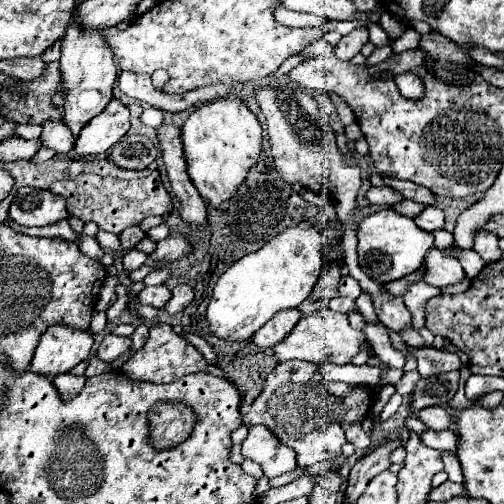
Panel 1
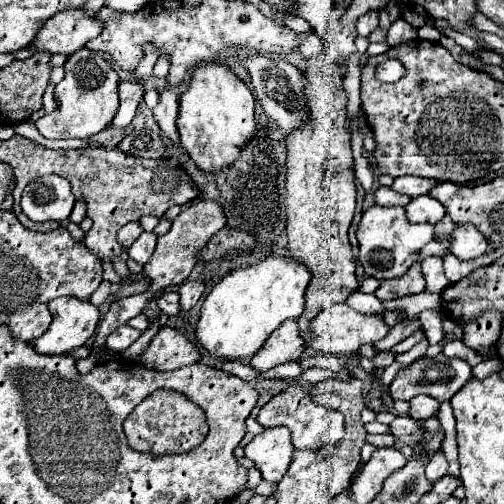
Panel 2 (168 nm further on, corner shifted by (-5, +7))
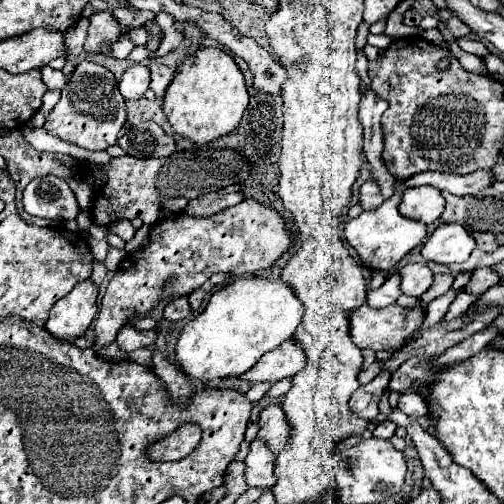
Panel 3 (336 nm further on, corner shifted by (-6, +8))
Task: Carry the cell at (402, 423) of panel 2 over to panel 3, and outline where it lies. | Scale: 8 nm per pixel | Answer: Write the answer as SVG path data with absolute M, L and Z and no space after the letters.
M384 420L384 422L380 422L380 424L374 428L372 436L374 436L374 438L390 438L390 436L394 436L394 430L396 430L396 424L394 424L392 420Z

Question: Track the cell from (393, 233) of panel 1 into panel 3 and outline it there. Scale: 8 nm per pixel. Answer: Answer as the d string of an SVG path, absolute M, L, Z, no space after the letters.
M401 183L395 184L395 192L392 198L384 200L380 204L380 208L362 212L360 216L352 218L350 222L346 222L346 240L348 244L360 254L362 262L372 270L372 272L392 272L394 266L402 260L402 256L406 256L412 248L416 248L418 244L422 244L428 236L426 232L426 224L418 222L418 220L410 220L406 216L402 216L398 212L398 204L400 204L400 196L404 192L404 186Z

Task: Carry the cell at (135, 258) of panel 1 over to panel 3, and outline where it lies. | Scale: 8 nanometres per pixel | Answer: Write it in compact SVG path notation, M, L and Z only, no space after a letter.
M142 226L140 230L136 230L134 238L130 242L126 242L126 252L134 252L134 250L142 248L146 244L146 238L148 238L148 226Z

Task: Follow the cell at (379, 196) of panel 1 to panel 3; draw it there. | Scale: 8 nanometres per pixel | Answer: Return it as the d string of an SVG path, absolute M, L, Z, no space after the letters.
M482 170L482 172L470 172L466 176L460 174L444 174L444 172L420 172L414 174L406 180L406 188L416 188L416 186L436 186L438 190L448 190L450 194L456 196L468 196L468 194L476 194L482 188L488 188L490 184L494 184L494 170Z

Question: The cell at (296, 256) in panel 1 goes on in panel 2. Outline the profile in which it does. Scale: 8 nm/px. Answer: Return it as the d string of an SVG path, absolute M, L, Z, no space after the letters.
M267 255L261 261L229 271L205 297L201 319L197 323L197 341L213 359L251 357L261 349L265 339L285 319L295 319L303 311L303 297L309 285L309 269L287 255Z

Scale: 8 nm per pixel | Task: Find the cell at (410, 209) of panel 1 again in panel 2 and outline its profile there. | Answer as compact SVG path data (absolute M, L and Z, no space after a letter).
M379 187L377 193L375 193L375 201L383 207L393 207L393 205L409 205L411 197L405 197L405 195L399 195L397 191L389 189L389 187Z

